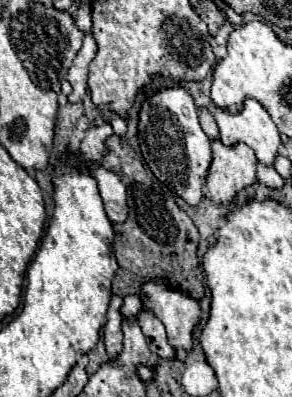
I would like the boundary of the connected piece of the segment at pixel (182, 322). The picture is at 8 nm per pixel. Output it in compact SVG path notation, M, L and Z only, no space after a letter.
M148 280L140 290L144 310L152 312L162 320L168 332L168 342L174 348L192 348L192 332L196 322L200 320L200 306L188 292L172 290L168 284L160 284L160 280Z

